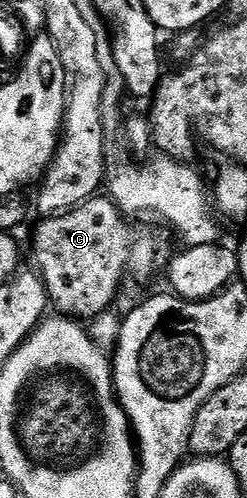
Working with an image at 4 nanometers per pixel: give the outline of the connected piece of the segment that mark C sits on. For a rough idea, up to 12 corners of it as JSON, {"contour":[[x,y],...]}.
{"contour":[[94,197],[33,231],[50,304],[101,315],[169,247]]}

